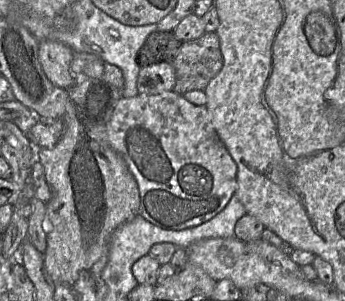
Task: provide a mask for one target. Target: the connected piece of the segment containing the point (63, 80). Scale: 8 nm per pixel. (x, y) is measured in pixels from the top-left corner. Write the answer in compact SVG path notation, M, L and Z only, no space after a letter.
M40 41L39 60L54 86L69 90L76 84L76 77L71 72L73 55L74 51L61 42Z

